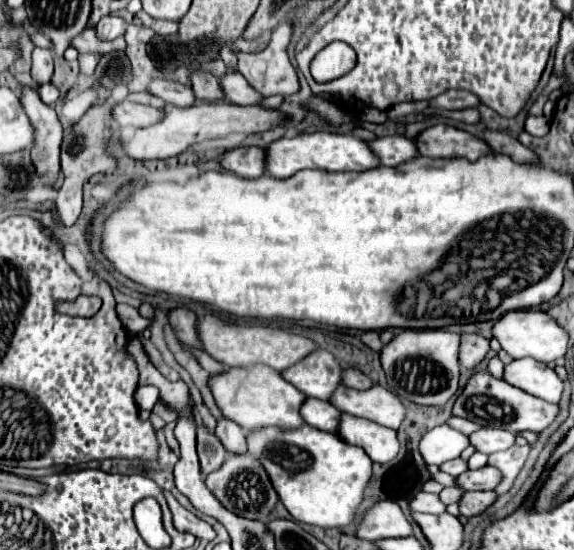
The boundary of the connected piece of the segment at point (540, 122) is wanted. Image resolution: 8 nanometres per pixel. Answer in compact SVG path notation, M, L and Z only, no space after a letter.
M529 115L527 121L525 121L525 131L531 133L531 135L535 135L535 137L545 137L549 133L549 121L547 121L547 117L543 117L543 115L533 117L533 115Z

